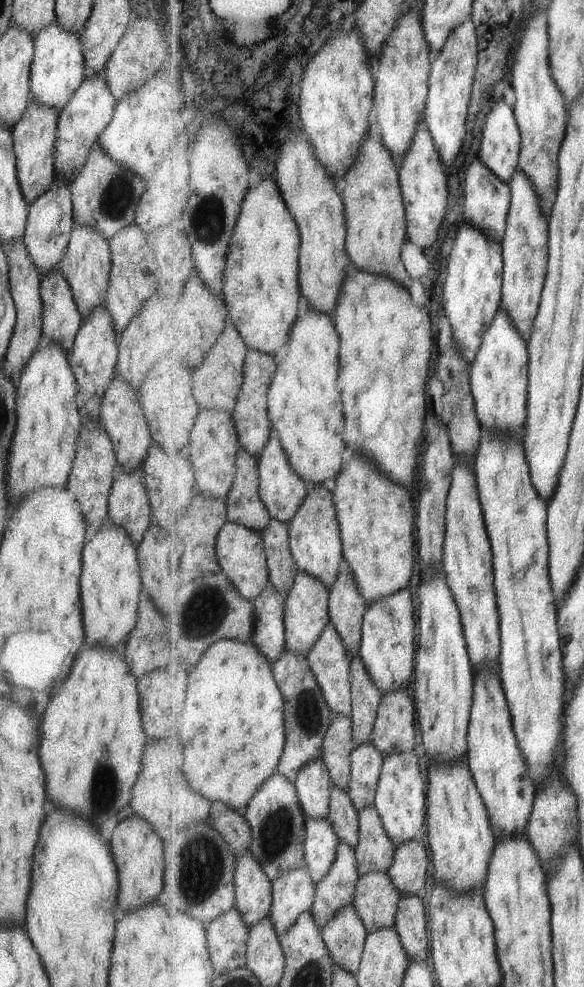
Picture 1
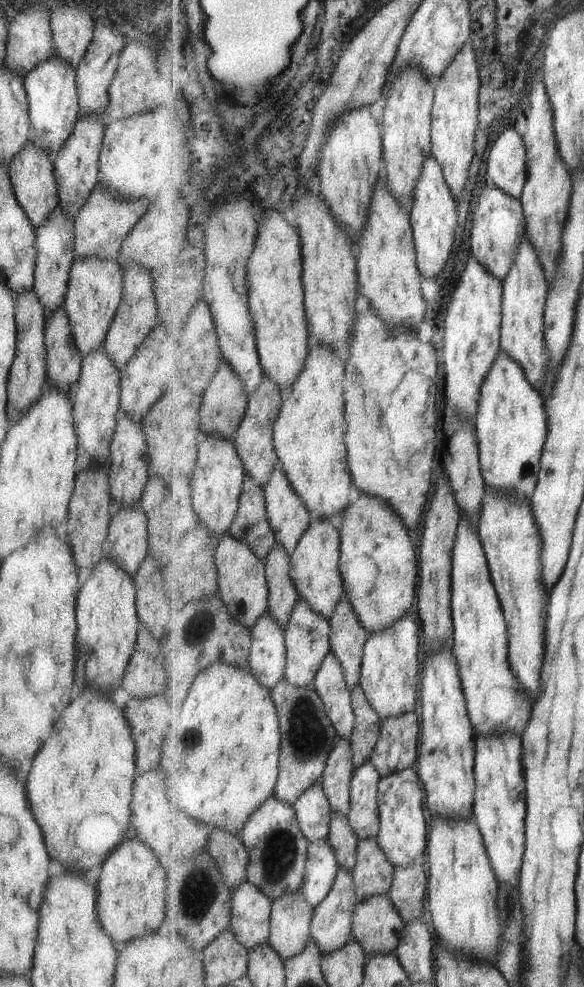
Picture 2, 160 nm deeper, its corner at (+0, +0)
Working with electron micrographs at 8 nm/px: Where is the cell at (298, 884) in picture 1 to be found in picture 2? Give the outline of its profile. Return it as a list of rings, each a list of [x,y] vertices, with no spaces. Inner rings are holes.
[[[301,891],[287,893],[272,902],[272,915],[270,918],[269,944],[282,956],[284,962],[290,958],[298,957],[308,945],[310,940],[314,908],[302,896]]]

